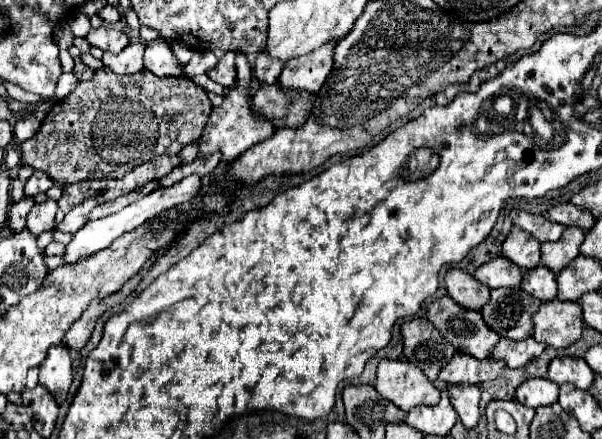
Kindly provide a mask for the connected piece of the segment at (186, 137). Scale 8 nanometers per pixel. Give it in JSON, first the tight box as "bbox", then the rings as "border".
{"bbox":[21,68,211,184],"border":[[[109,68],[95,70],[95,76],[81,82],[67,98],[59,100],[49,110],[39,132],[21,142],[21,162],[37,170],[45,170],[55,182],[69,184],[87,178],[121,178],[135,166],[159,156],[181,152],[183,146],[195,142],[205,124],[209,122],[211,102],[207,92],[191,78],[159,78],[149,70],[141,70],[129,76],[117,76]]]}

